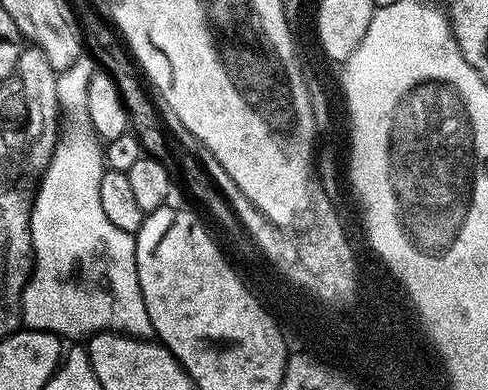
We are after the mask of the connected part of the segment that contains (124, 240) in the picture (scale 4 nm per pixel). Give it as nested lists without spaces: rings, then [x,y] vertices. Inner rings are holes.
[[[81,53],[56,76],[58,101],[67,122],[59,132],[52,160],[32,201],[32,274],[28,276],[28,284],[20,297],[20,314],[27,330],[49,331],[65,340],[74,339],[70,341],[83,340],[99,331],[117,331],[119,335],[133,335],[135,339],[152,339],[154,332],[150,325],[150,313],[146,313],[146,301],[142,301],[142,289],[138,285],[136,237],[118,229],[118,225],[110,225],[106,212],[102,210],[102,200],[98,197],[98,185],[102,185],[106,170],[102,143],[82,118],[90,77],[97,70],[92,56]]]

